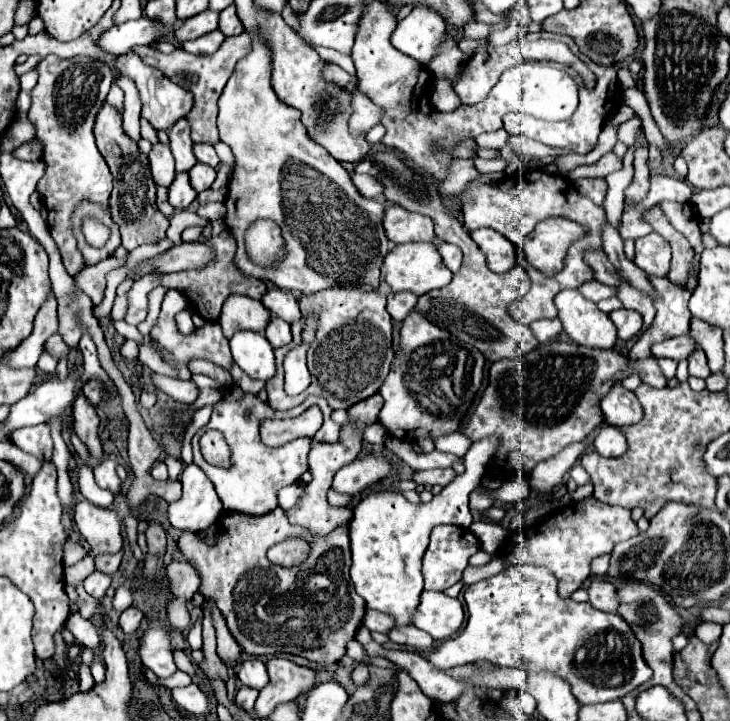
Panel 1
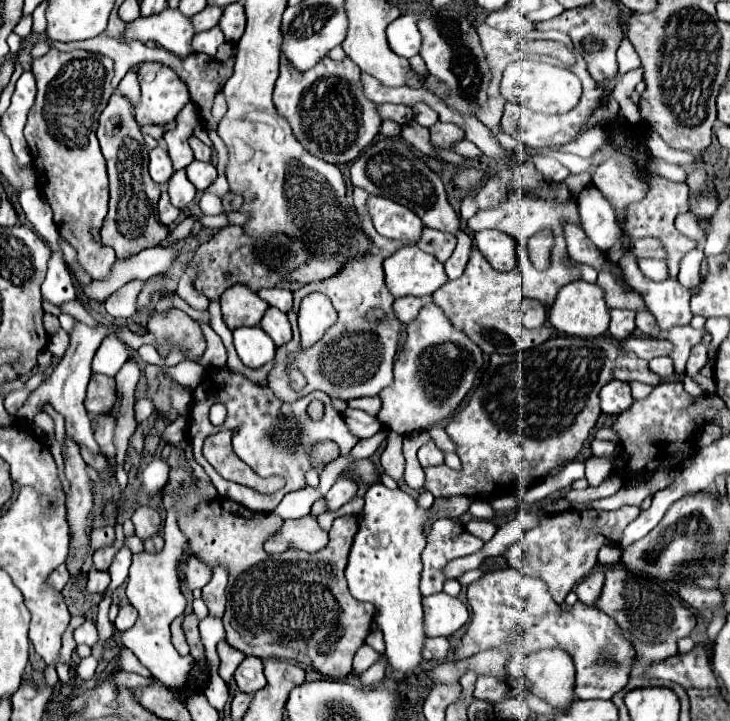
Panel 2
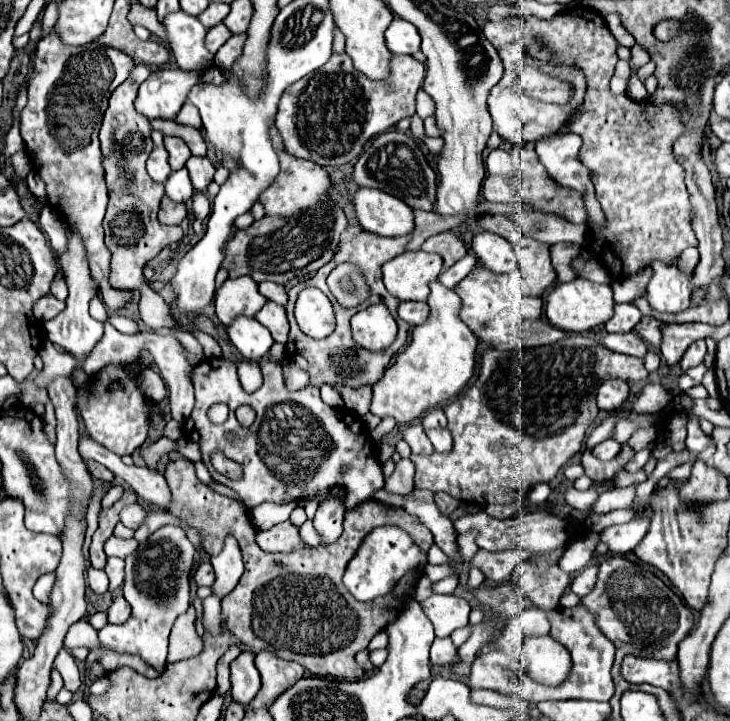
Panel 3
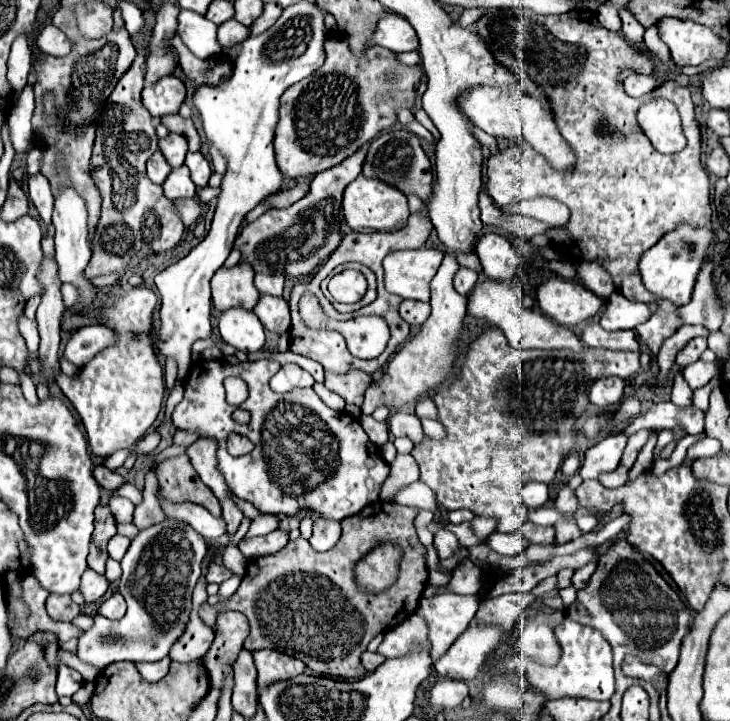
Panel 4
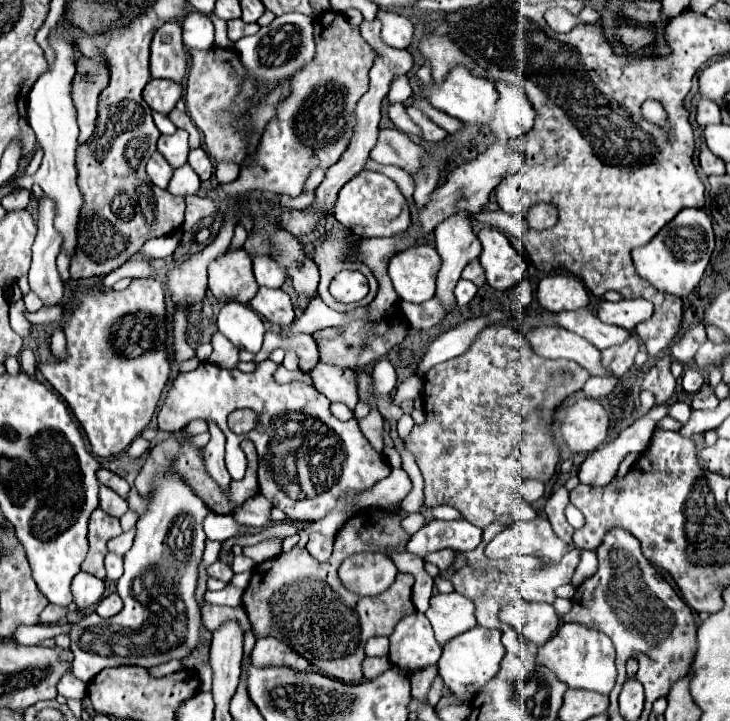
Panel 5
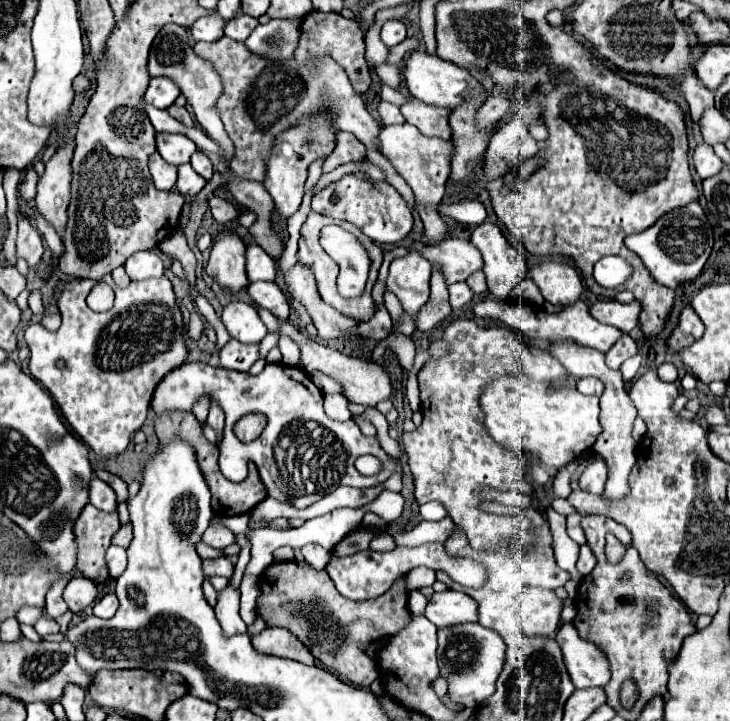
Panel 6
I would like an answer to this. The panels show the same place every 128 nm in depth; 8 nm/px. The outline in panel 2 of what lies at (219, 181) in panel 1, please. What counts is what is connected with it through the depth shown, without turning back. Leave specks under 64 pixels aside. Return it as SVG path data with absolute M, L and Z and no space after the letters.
M216 130L210 132L209 137L214 145L216 152L217 152L218 164L216 166L216 169L218 171L218 175L225 175L227 164L228 164L227 147L224 144L224 142L222 142L221 138L218 136Z

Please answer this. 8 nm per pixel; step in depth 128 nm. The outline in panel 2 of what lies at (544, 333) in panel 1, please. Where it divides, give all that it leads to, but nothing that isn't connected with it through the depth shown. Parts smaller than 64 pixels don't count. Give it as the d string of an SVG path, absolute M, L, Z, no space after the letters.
M524 298L520 308L522 308L526 328L542 328L546 324L546 308L540 302Z

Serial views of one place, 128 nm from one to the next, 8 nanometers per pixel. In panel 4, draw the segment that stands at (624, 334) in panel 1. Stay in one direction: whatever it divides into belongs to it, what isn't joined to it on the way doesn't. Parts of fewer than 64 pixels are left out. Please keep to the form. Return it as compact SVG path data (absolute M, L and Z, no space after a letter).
M614 292L608 298L606 310L600 318L600 326L604 330L632 330L638 324L646 322L650 318L650 310L642 302L630 302L628 298L620 296L620 292Z

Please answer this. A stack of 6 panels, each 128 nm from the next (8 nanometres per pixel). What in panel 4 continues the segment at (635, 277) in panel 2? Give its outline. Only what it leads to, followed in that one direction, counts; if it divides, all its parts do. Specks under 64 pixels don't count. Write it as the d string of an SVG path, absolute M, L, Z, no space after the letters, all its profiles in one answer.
M680 224L676 230L668 232L658 244L654 244L648 252L642 254L640 260L640 274L644 280L644 286L662 300L670 300L676 306L684 306L690 302L692 288L696 282L696 274L708 256L708 250L712 246L714 232L710 226L704 228L690 228L688 224Z

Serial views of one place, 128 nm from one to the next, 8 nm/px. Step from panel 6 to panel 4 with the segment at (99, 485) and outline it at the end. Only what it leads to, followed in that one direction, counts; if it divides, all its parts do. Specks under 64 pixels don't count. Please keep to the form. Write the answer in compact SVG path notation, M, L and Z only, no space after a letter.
M112 496L108 502L116 522L124 524L124 522L132 522L132 514L134 514L134 504L130 500L124 500L120 496Z

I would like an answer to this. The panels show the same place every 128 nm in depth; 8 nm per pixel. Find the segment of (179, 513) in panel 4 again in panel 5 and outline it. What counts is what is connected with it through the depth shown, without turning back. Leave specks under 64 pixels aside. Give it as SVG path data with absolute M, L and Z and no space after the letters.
M210 512L204 520L204 532L208 536L208 540L226 540L236 536L240 530L240 526L236 524L236 520L232 520L232 516L220 516Z

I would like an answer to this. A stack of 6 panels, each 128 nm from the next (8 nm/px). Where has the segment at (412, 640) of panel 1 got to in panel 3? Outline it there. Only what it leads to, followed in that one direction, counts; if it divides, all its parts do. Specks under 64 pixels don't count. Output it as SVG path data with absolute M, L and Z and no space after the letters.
M436 638L430 650L430 662L434 666L450 666L454 664L454 658L458 656L456 646L452 644L450 638Z

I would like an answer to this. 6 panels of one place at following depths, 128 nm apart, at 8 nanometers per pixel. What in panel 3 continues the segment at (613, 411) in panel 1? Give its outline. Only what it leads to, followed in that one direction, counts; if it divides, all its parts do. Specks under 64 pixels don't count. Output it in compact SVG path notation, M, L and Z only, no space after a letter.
M606 380L598 386L598 408L600 410L618 410L630 396L628 382L624 380Z

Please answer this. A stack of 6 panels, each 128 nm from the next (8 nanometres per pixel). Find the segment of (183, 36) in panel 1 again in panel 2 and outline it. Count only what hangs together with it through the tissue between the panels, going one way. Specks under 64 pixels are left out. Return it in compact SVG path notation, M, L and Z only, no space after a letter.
M206 6L202 12L198 12L196 16L192 16L192 24L196 28L196 32L204 32L204 30L210 30L218 24L222 16L222 8L218 6Z

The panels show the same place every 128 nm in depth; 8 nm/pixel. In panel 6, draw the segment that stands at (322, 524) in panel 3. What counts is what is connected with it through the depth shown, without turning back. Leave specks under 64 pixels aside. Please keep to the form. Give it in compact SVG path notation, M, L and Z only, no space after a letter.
M306 544L306 546L302 548L302 556L304 556L304 560L306 560L310 566L314 566L316 570L322 570L322 568L328 564L328 560L332 558L332 554L330 554L326 548L318 546L318 544Z

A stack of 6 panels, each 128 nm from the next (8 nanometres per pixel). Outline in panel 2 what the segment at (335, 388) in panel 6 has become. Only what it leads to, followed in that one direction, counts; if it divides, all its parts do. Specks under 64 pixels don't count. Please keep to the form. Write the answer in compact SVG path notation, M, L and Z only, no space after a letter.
M374 396L374 398L356 398L356 400L350 400L348 402L350 408L364 410L364 412L368 412L372 416L376 416L380 412L380 404L382 404L382 400L378 396Z

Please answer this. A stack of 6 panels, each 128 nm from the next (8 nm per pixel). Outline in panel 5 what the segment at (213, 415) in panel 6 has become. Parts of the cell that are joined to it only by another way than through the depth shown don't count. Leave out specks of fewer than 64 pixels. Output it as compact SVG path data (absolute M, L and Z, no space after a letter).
M210 424L210 442L202 448L202 460L204 460L204 468L210 474L212 480L216 480L216 484L228 492L230 488L230 476L228 470L224 466L224 434L220 428L216 428L216 424Z

